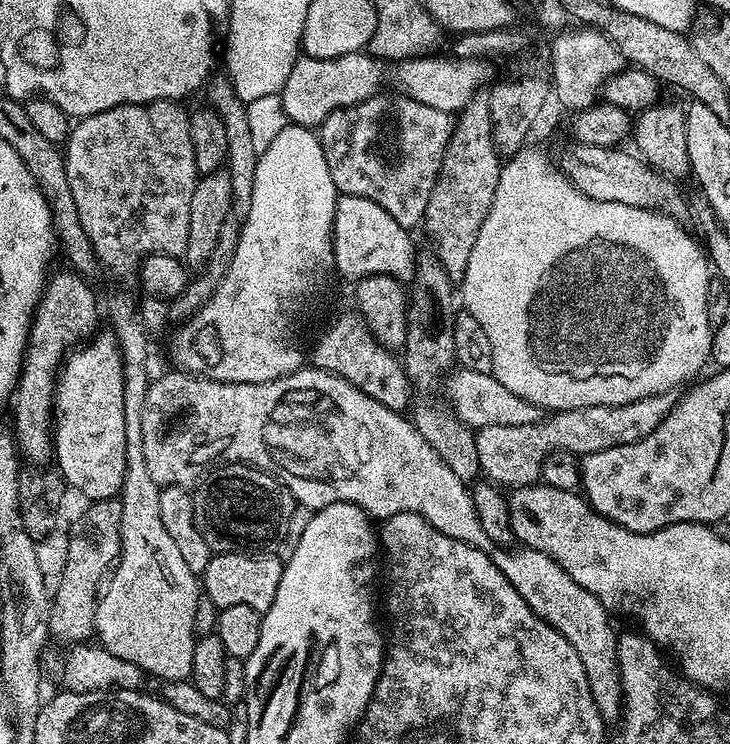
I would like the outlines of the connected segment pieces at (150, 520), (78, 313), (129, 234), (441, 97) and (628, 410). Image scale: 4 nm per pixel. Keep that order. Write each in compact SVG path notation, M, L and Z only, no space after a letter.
M116 296L108 308L112 319L110 330L116 341L124 363L124 417L126 418L126 474L122 482L119 500L122 502L122 534L120 535L120 559L111 569L106 583L96 601L96 631L99 643L110 654L126 662L136 664L149 677L160 676L165 680L187 680L192 674L194 646L197 642L194 630L194 610L202 595L198 577L186 567L178 546L166 534L162 526L158 494L161 485L154 482L150 470L146 470L146 458L142 454L142 410L146 402L150 375L148 376L148 336L144 324L136 313L136 304L128 296Z
M53 271L44 286L44 293L32 325L28 328L28 349L24 351L24 365L20 367L20 378L10 401L13 414L11 431L16 437L17 449L25 461L32 466L44 466L54 456L54 401L56 381L64 357L77 346L85 343L97 331L96 296L89 281L79 272Z
M152 100L149 104L123 104L77 119L71 125L66 147L63 149L66 182L70 182L70 194L74 194L74 206L78 206L78 218L82 218L82 230L86 230L86 238L90 238L103 271L113 272L116 276L135 277L140 271L140 263L146 257L165 250L182 250L188 244L190 198L194 198L194 186L198 173L194 162L194 142L190 138L189 113L183 112L180 107L181 105L175 100Z
M435 56L412 57L399 61L398 80L403 88L403 93L412 100L422 102L431 109L442 110L448 115L459 113L481 91L480 88L491 85L492 77L491 59L477 59L474 57L434 58Z
M675 391L638 398L638 402L626 402L622 406L582 406L566 408L545 415L530 426L486 426L482 429L482 472L492 483L512 488L527 488L540 480L544 457L552 452L573 452L577 458L594 454L598 450L610 450L614 446L626 446L646 438L666 418L678 399Z

